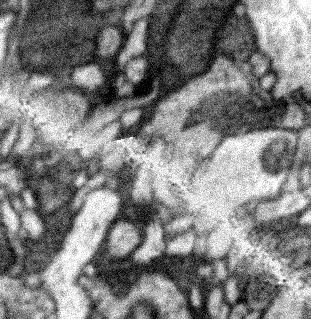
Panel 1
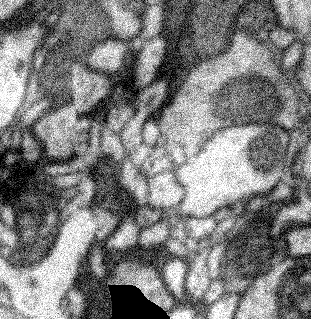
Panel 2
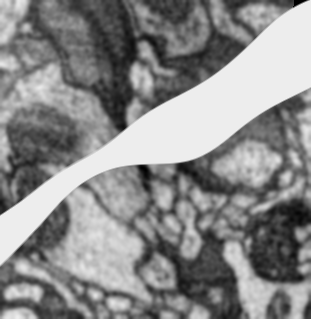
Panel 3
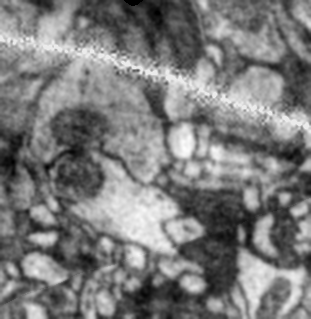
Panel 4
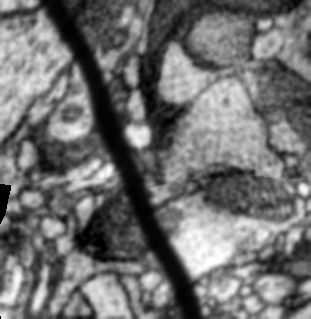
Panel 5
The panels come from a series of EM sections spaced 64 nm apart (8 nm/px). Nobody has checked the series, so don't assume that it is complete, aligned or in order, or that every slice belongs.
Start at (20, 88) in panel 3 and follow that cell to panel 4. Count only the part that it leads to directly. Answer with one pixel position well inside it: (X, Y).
(84, 107)

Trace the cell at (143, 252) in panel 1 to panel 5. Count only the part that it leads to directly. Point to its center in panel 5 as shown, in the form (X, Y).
(150, 281)

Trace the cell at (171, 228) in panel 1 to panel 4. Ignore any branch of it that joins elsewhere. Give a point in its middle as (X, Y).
(170, 267)

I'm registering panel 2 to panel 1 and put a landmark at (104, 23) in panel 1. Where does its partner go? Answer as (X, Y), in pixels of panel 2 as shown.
(123, 4)

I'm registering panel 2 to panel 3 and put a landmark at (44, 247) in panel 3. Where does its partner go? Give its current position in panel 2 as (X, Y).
(269, 178)

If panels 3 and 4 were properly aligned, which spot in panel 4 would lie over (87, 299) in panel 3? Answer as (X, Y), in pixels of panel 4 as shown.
(102, 245)

